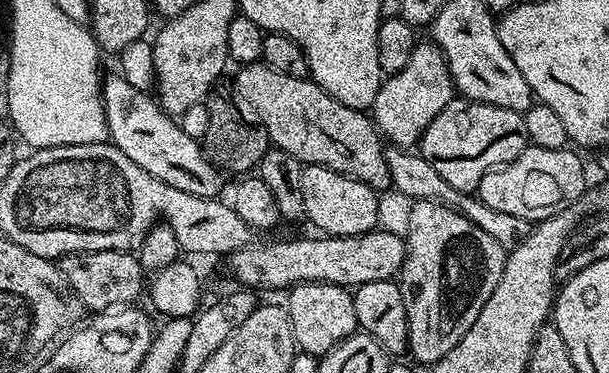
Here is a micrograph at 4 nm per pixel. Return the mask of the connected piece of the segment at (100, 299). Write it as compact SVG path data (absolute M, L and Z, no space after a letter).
M79 251L60 256L58 266L73 295L92 313L135 304L136 298L146 291L145 269L140 264L139 254L131 251Z

